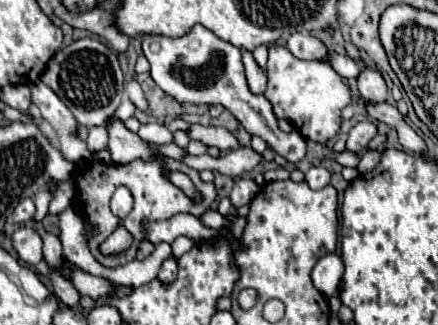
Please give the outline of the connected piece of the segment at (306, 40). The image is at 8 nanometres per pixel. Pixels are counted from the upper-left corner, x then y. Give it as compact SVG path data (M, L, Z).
M293 33L287 39L287 49L299 57L299 59L321 59L327 53L327 47L313 35L305 35L305 33Z

